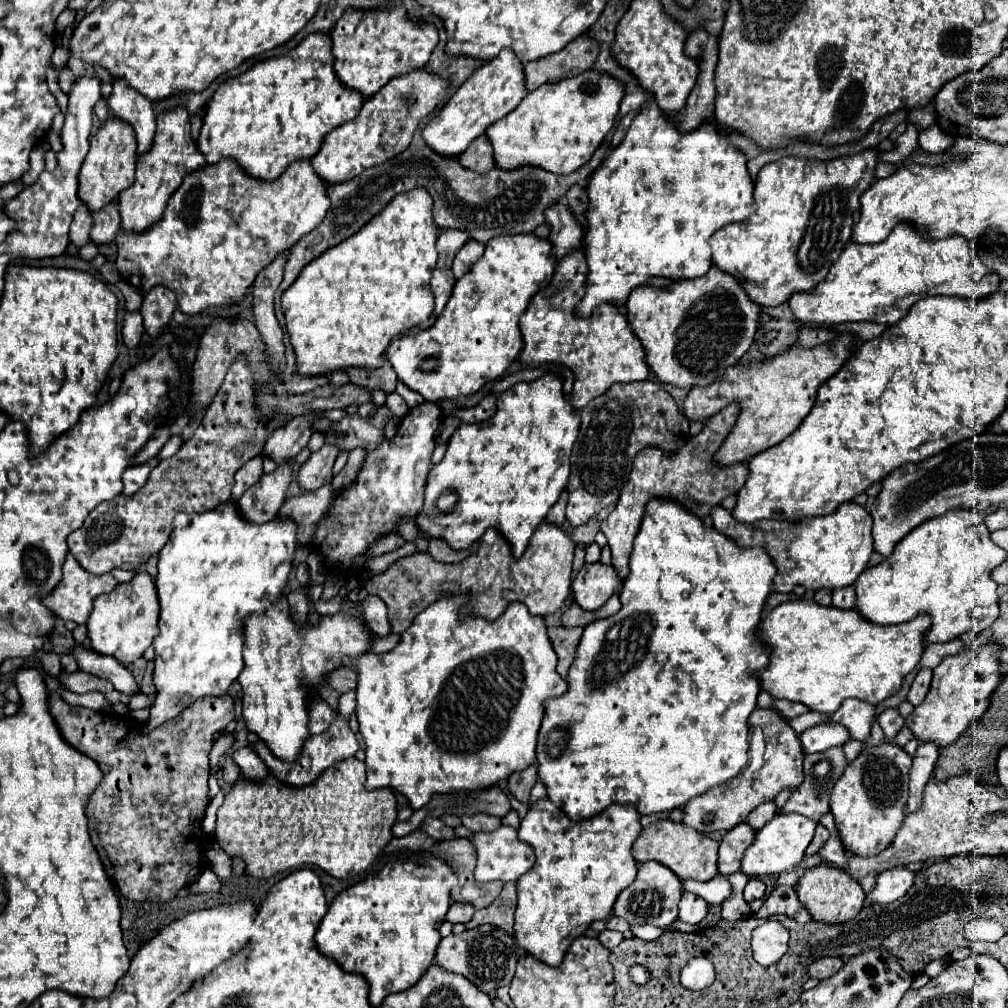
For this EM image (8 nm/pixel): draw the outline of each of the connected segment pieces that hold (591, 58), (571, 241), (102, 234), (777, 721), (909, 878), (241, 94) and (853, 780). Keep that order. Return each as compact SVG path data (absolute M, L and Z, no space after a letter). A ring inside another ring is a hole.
M587 33L579 35L561 51L541 57L539 61L525 63L525 85L529 91L533 91L543 83L575 77L591 69L597 61L597 55L599 55L599 41L591 39Z
M557 201L555 205L547 207L545 219L551 225L549 241L555 245L553 247L553 255L557 259L561 259L571 249L577 249L581 245L583 229L581 229L577 217L571 213L571 209L567 209L567 205Z
M111 201L103 209L93 213L93 229L91 229L91 241L95 243L111 243L115 241L115 233L119 231L121 215L119 215L119 203Z
M755 709L749 717L749 741L753 737L753 731L763 731L765 735L765 761L763 767L753 771L751 767L746 769L727 783L717 785L715 789L709 789L707 793L693 797L685 809L683 809L683 823L689 827L701 831L701 833L711 833L717 829L733 829L737 823L745 821L747 815L761 803L771 801L781 789L793 787L797 789L803 781L803 747L799 741L799 735L789 727L789 723L781 717L779 711L775 709Z
M895 867L895 869L883 871L877 877L873 891L867 893L867 905L873 905L873 903L887 905L887 903L901 899L913 885L913 879L915 879L915 873L905 867Z
M311 33L293 51L281 57L259 61L245 73L223 81L209 101L207 113L203 117L203 129L197 139L199 151L205 155L207 163L217 163L223 157L233 157L249 175L277 179L279 173L289 167L289 163L303 157L311 159L319 151L325 133L351 121L363 105L363 95L343 85L339 77L335 77L333 65L335 57L331 57L331 35Z
M883 741L875 747L863 749L861 755L847 765L831 791L829 805L839 827L841 841L847 845L849 853L871 857L881 853L893 841L905 819L905 801L909 795L907 773L911 761L911 755L907 755L899 745Z

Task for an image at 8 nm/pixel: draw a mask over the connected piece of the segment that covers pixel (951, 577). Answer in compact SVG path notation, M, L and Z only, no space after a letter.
M951 509L943 517L933 517L923 525L917 525L907 533L893 549L891 557L885 557L879 565L867 567L855 581L857 603L855 609L869 621L879 625L891 625L909 621L919 613L929 613L933 625L925 635L927 643L945 643L961 637L967 631L987 629L999 615L999 593L997 583L991 579L991 571L1007 559L1007 551L999 549L989 537L989 529L983 517L973 509Z

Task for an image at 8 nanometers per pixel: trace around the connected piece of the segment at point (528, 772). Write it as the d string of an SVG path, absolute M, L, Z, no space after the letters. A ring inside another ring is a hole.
M535 763L529 765L527 769L519 771L519 773L513 773L509 777L509 791L523 803L529 803L529 795L531 795L531 789L537 781L537 769L535 769Z

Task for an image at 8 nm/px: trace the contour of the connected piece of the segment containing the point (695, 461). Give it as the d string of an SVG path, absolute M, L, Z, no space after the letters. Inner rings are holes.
M733 401L713 417L709 417L701 429L699 435L695 435L689 443L687 449L681 449L669 457L663 449L657 447L645 447L635 455L633 469L629 475L629 481L621 489L621 497L617 501L615 511L609 513L609 517L601 523L601 531L605 533L611 553L613 553L613 567L619 569L619 577L629 575L629 553L633 549L633 539L639 531L639 523L643 519L645 503L651 497L667 497L683 503L691 513L699 515L701 519L709 515L711 507L719 505L727 495L737 493L749 475L747 463L733 463L733 465L719 465L715 463L715 453L723 445L725 437L733 431L739 415L739 403Z

